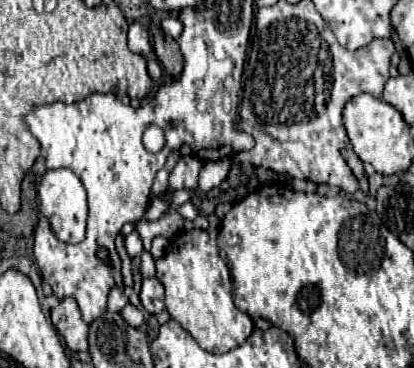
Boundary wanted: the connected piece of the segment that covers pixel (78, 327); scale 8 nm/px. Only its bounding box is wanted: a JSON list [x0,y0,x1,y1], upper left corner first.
[51,298,87,352]

